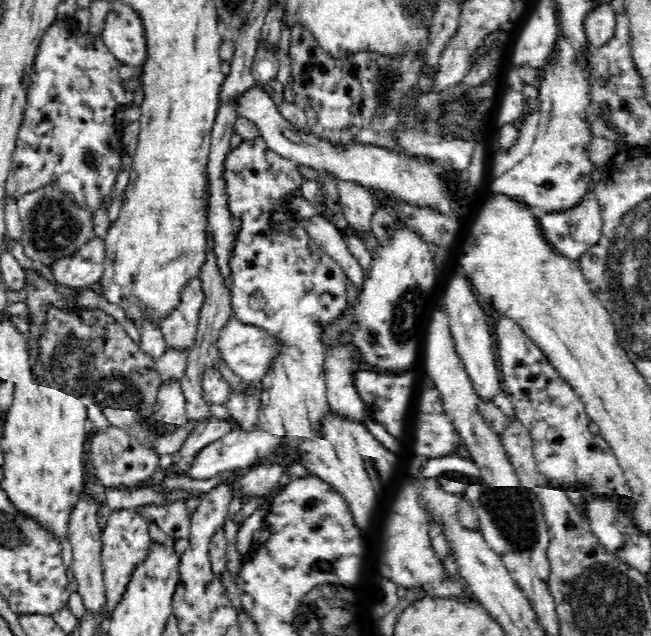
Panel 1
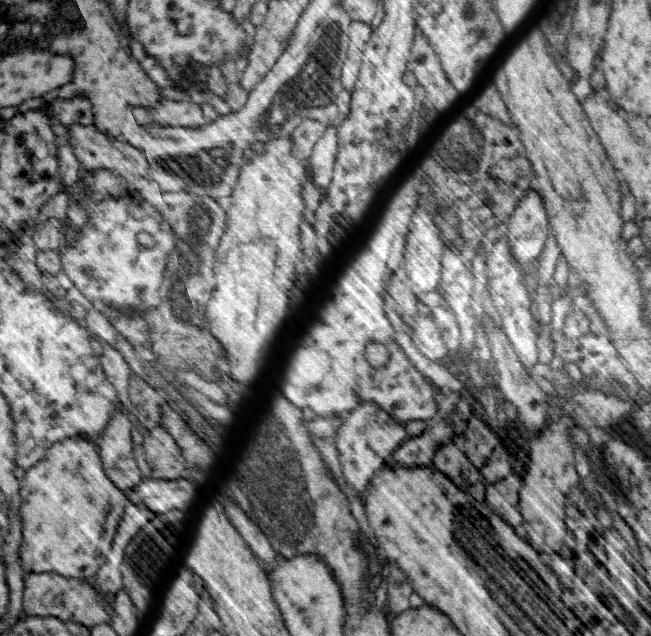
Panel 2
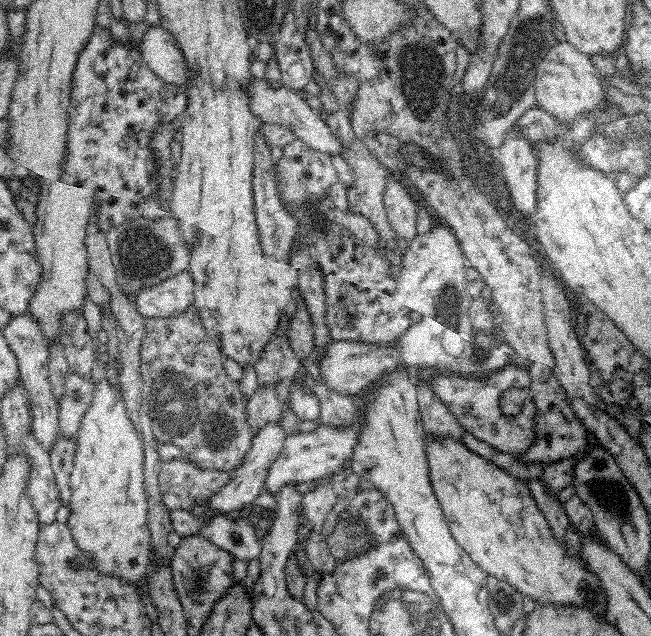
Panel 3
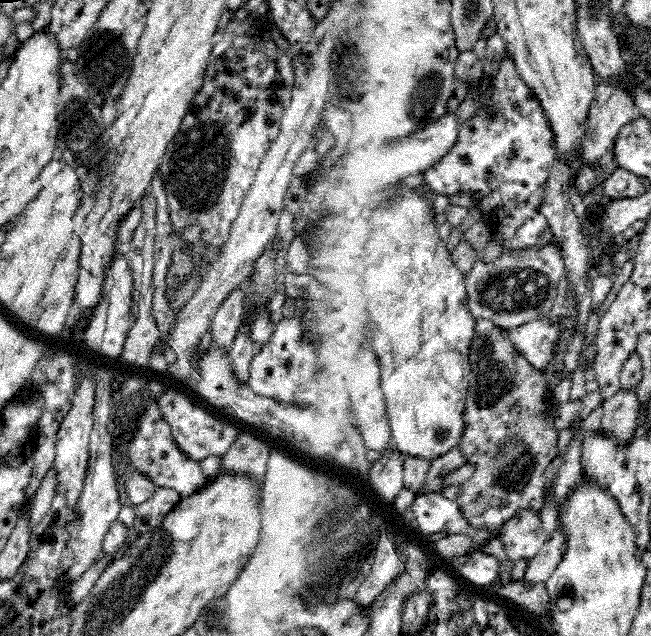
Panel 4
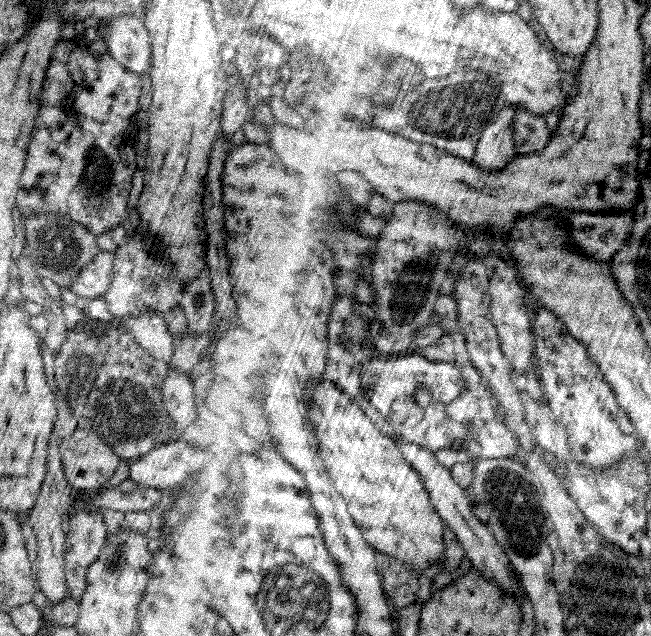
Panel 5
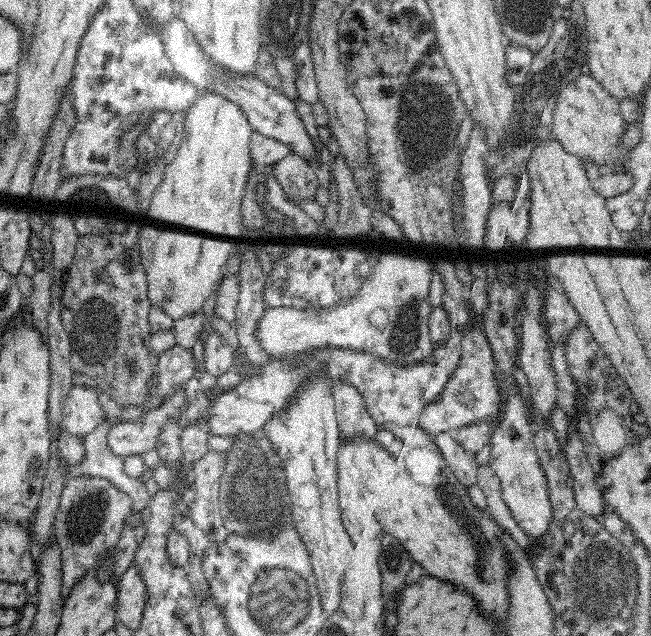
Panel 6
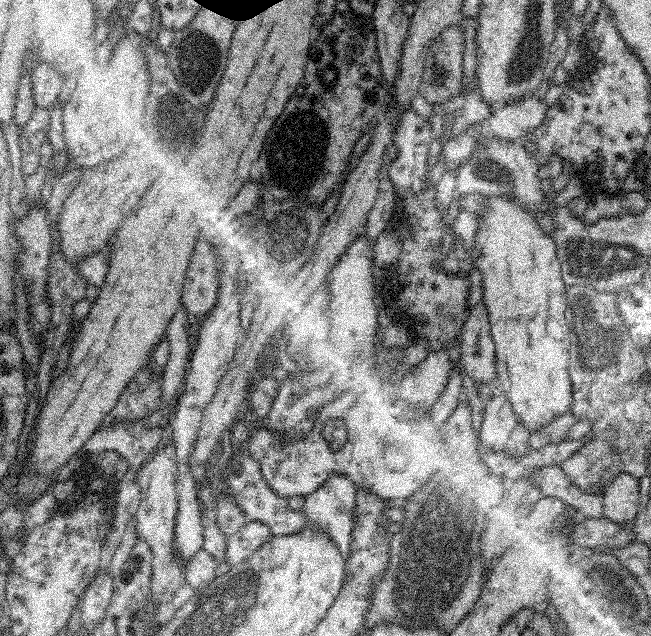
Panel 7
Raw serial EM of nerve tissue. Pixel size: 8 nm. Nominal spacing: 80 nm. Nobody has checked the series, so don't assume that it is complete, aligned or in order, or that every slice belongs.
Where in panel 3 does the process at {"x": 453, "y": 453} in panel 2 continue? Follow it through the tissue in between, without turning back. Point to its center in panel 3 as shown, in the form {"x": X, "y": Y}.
{"x": 554, "y": 512}

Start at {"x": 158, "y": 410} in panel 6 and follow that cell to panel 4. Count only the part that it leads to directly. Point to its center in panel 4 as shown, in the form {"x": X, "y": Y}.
{"x": 472, "y": 568}

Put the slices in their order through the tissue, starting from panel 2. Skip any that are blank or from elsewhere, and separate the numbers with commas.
2, 7, 4, 6, 3, 1, 5

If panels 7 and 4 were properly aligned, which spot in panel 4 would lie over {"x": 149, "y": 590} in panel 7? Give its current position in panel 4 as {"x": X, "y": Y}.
{"x": 59, "y": 560}

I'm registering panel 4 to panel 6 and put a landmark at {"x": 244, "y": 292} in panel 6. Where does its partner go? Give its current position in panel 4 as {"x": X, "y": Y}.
{"x": 356, "y": 416}

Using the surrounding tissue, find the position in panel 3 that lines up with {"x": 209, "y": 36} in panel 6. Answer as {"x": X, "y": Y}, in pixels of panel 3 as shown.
{"x": 195, "y": 43}

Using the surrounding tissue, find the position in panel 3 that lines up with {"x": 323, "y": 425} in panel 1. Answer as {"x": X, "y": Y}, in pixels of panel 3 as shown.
{"x": 416, "y": 433}

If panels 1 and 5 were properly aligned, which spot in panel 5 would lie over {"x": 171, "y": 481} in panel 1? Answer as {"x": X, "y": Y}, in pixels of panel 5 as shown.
{"x": 135, "y": 484}

